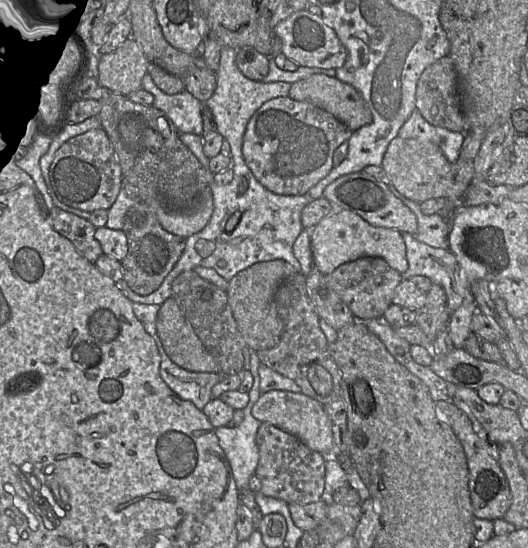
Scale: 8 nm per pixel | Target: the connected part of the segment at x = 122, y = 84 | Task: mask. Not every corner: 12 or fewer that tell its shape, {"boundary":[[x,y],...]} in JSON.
{"boundary":[[128,38],[98,55],[98,83],[128,95],[142,87],[149,61]]}

